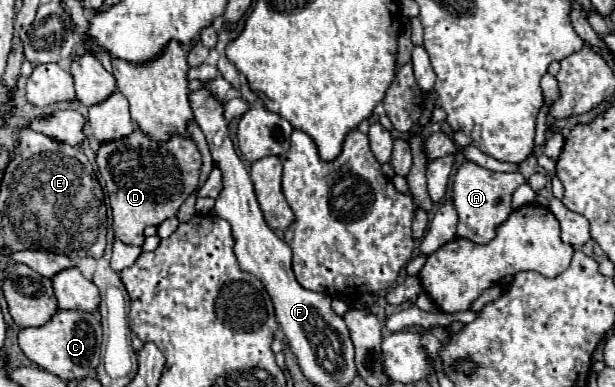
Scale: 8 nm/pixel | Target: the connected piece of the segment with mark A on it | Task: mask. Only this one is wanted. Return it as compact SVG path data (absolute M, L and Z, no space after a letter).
M466 161L454 177L454 207L458 211L458 237L468 239L476 245L486 245L496 237L498 227L508 219L504 217L504 205L510 205L510 199L518 185L526 183L520 173L496 173L488 171L472 161Z

